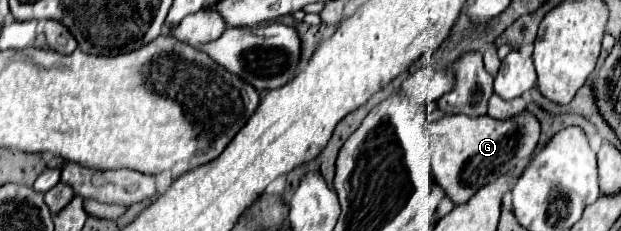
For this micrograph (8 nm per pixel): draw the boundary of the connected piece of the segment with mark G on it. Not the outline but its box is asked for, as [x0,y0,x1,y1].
[430,110,540,204]

